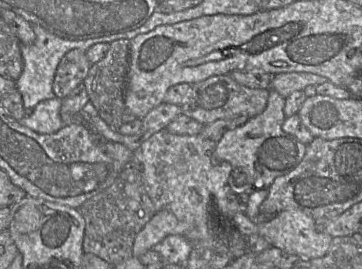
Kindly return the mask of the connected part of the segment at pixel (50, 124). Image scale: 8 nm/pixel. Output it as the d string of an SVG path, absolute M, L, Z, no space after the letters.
M57 97L41 101L20 122L40 134L55 133L66 125L60 115L61 104Z

